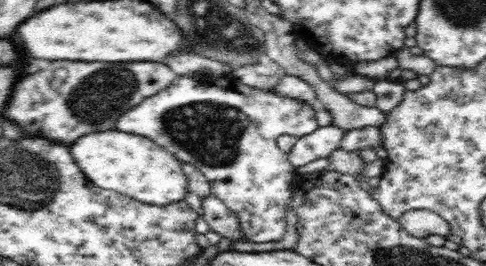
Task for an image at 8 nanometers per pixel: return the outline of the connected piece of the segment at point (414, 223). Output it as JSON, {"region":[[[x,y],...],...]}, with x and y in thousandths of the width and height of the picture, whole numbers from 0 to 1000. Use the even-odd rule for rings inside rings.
{"region":[[[844,786],[815,823],[829,861],[850,891],[872,895],[883,883],[909,883],[928,876],[924,842],[901,801],[881,786]]]}

